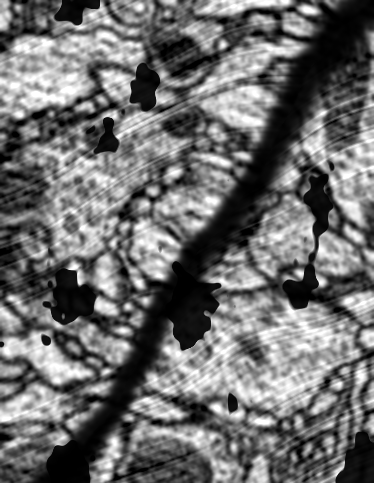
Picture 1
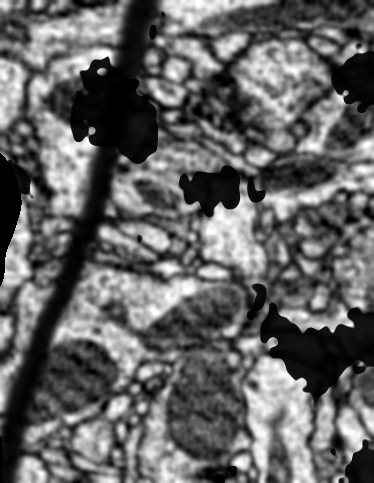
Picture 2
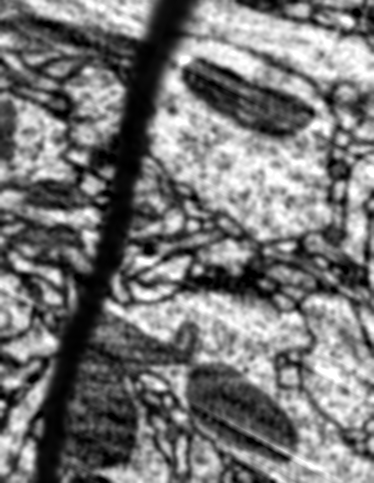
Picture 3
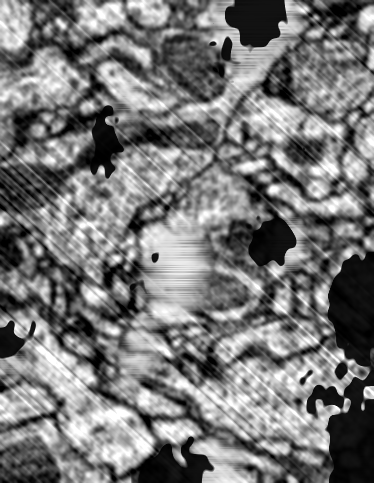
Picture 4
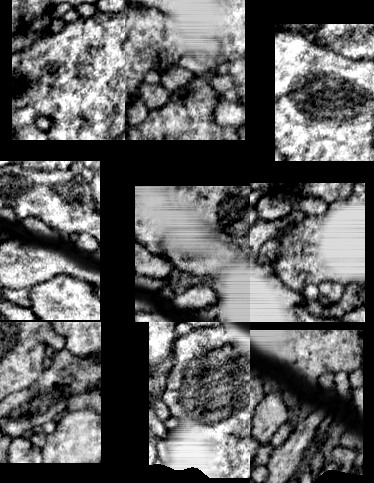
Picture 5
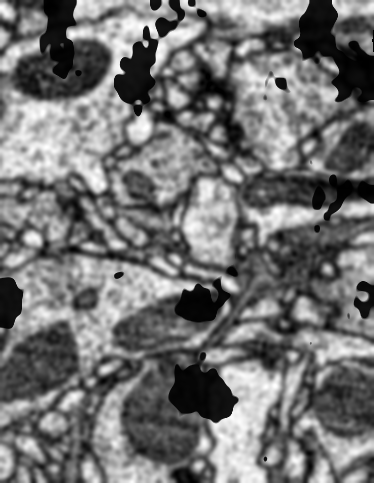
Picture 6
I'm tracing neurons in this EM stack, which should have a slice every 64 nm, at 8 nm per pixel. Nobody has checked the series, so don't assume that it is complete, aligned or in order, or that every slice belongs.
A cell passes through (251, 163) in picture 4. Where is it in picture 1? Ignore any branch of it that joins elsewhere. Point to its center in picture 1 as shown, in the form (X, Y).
(220, 162)

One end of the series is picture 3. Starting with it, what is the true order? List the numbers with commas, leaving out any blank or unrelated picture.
3, 2, 6, 5, 1, 4

